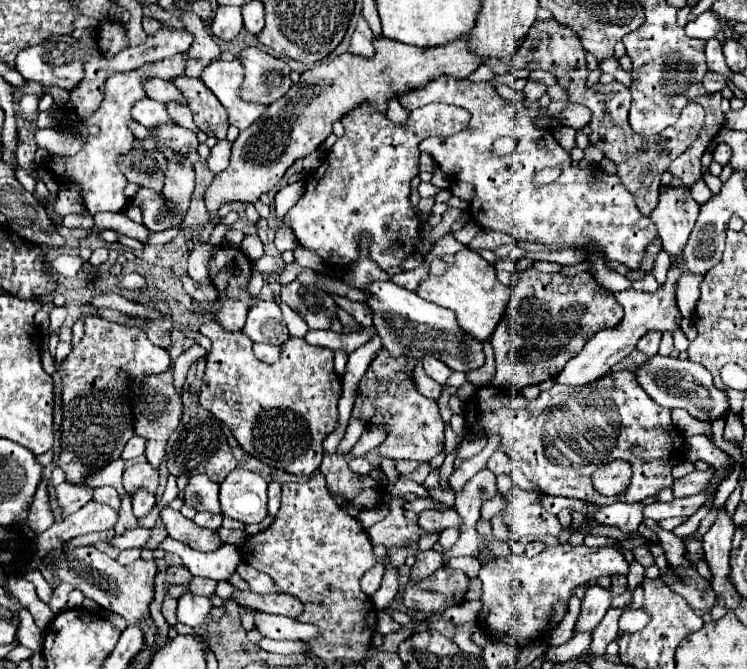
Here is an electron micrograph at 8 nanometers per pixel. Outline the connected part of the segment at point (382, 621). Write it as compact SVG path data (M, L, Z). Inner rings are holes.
M378 612L378 632L380 634L390 634L390 632L398 632L402 626L388 614L388 612Z

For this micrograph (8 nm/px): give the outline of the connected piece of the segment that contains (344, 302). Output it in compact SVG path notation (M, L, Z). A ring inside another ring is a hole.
M332 295L332 298L336 300L336 304L346 310L350 316L354 316L354 320L366 328L372 328L372 318L370 318L370 308L366 308L366 304L362 302L352 302L348 298L340 298L340 296Z

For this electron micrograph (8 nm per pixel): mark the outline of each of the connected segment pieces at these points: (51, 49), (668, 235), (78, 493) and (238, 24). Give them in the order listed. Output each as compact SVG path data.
M50 36L50 40L44 40L42 44L24 48L22 52L18 52L16 56L16 70L26 78L26 80L34 80L46 86L60 86L64 90L72 90L84 76L84 48L78 44L76 38L72 36Z
M686 186L660 188L658 208L652 212L650 220L656 224L662 246L670 254L672 262L686 246L690 230L694 228L694 222L698 218L698 210L700 206L694 202Z
M60 484L56 486L56 500L62 510L62 518L74 514L78 508L82 508L86 502L92 500L90 488L80 488L74 484Z
M220 6L214 22L212 34L222 40L234 40L242 30L242 8L240 6Z

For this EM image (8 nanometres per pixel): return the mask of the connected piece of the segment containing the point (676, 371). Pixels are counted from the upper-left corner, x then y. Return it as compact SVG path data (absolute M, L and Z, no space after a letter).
M656 354L636 370L636 378L654 402L658 402L664 408L684 408L690 416L698 420L714 420L720 418L724 410L728 410L726 394L712 384L712 374L696 362Z

